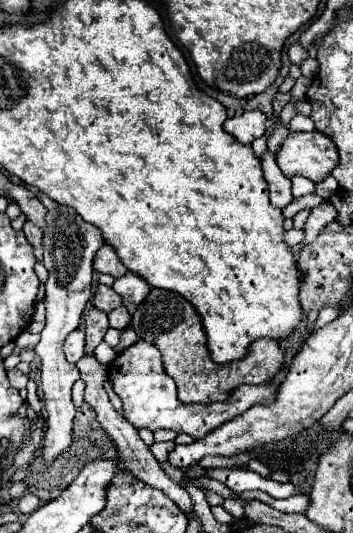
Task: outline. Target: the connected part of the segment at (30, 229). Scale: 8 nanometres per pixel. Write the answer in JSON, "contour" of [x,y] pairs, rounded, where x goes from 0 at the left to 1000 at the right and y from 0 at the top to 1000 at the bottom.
{"contour":[[[82,411],[71,415],[71,426],[65,426],[65,433],[71,433],[71,441],[76,441],[76,448],[82,448],[82,456],[99,463],[99,482],[122,482],[116,478],[116,445],[122,445],[122,433],[116,430],[105,430]]]}

